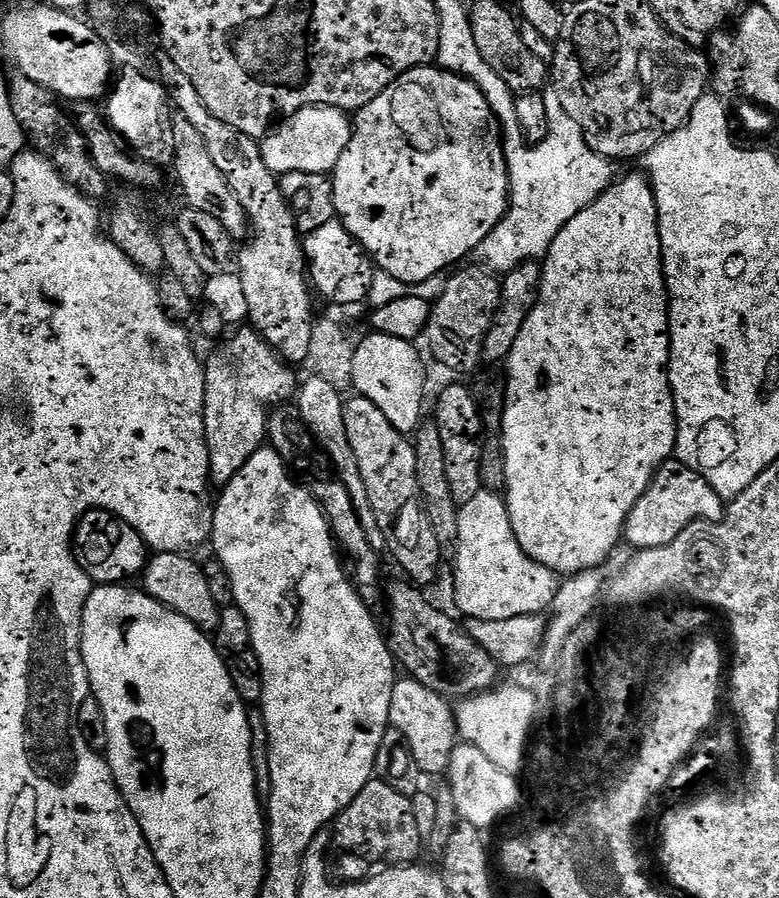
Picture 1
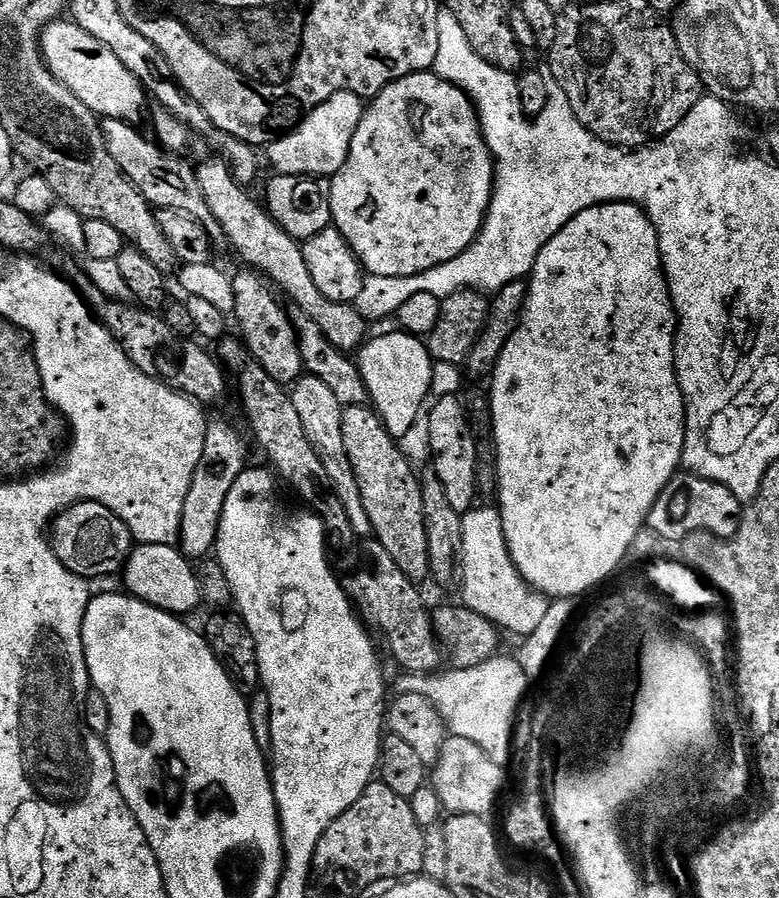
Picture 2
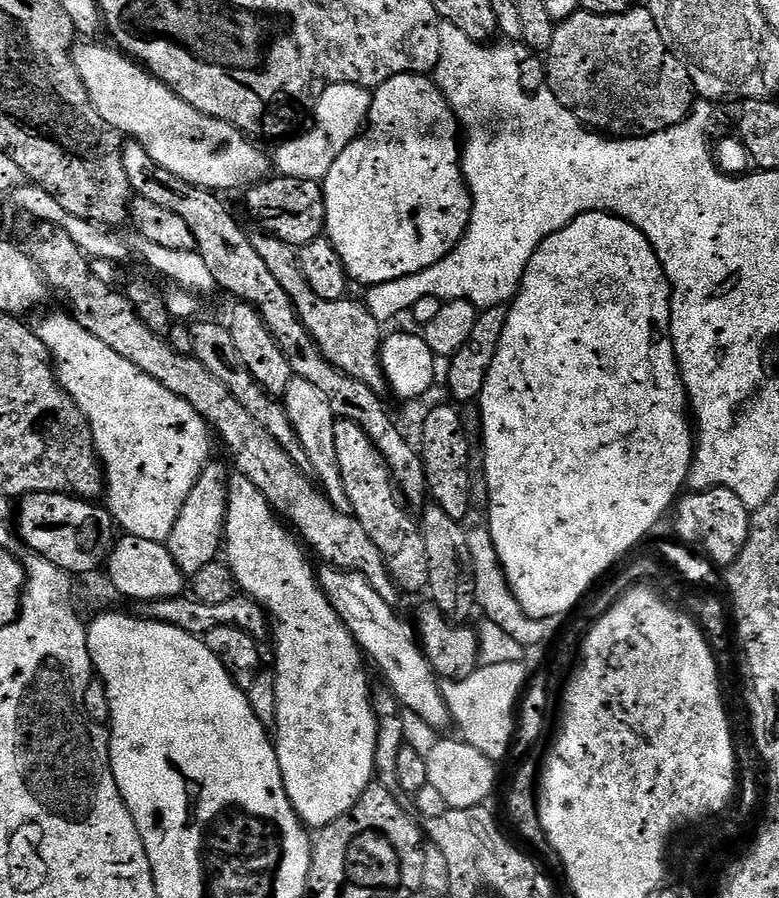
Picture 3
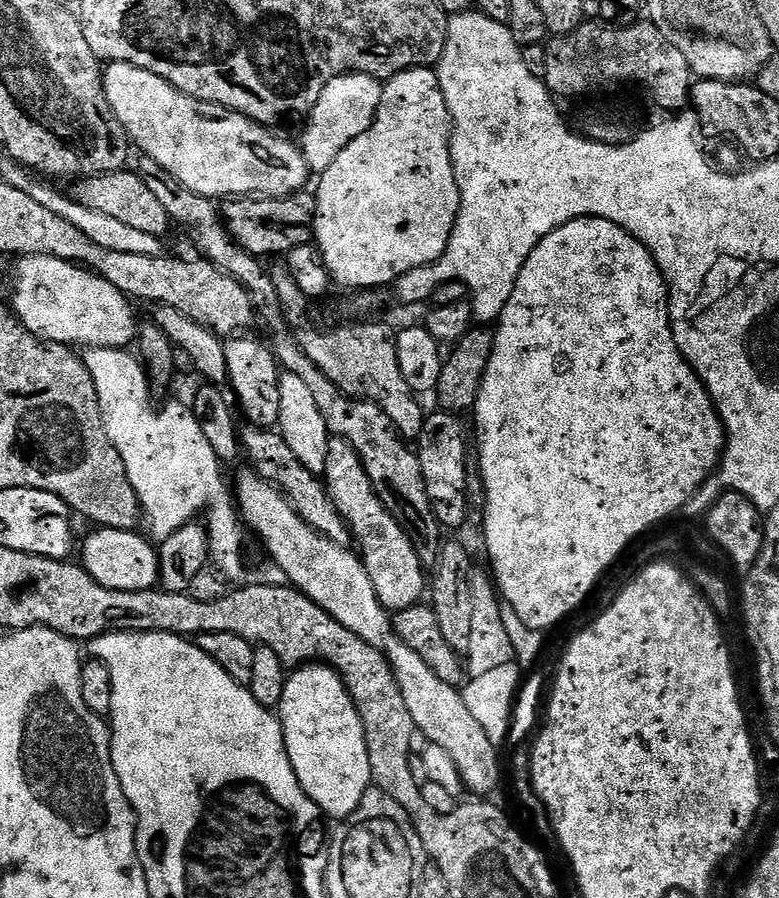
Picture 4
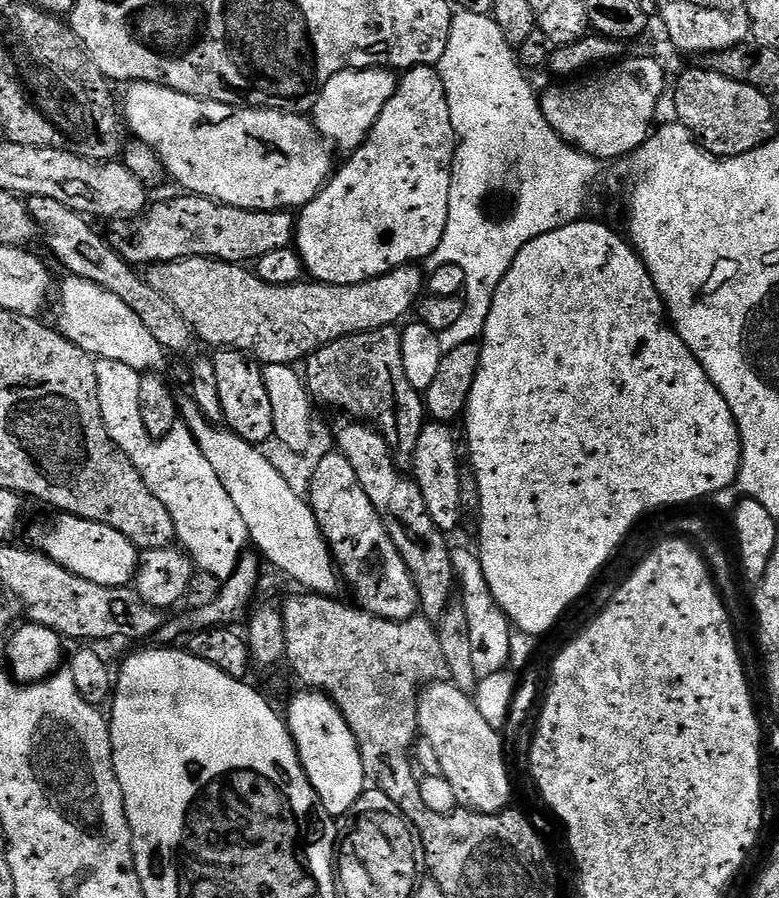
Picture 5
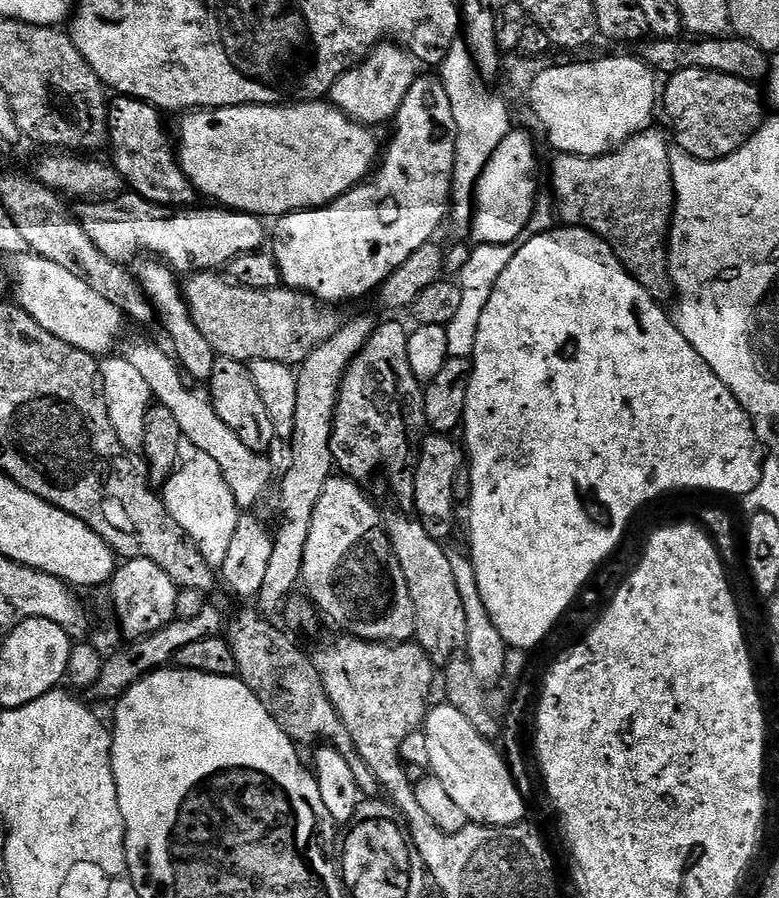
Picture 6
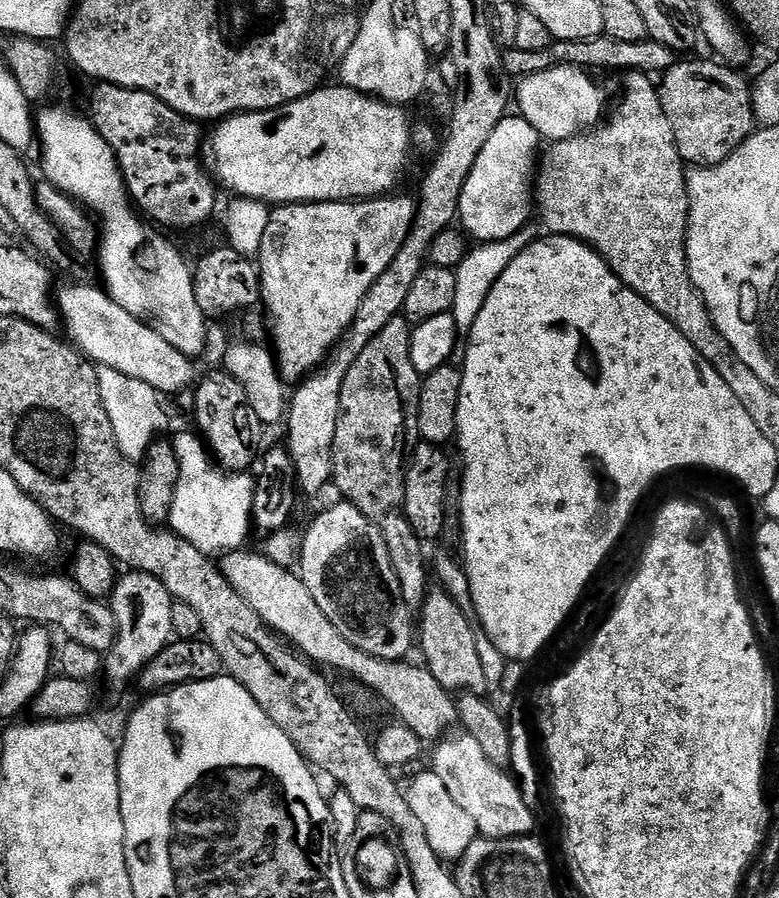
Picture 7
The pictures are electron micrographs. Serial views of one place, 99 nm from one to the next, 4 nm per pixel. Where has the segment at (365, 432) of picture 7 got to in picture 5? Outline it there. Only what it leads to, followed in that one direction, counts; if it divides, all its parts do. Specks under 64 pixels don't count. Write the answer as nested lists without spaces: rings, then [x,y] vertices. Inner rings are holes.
[[[393,326],[344,336],[312,353],[306,361],[306,383],[313,401],[341,408],[344,414],[367,422],[386,438],[399,463],[411,465],[418,434],[426,423],[421,393],[410,386],[406,366],[402,366],[401,329]]]

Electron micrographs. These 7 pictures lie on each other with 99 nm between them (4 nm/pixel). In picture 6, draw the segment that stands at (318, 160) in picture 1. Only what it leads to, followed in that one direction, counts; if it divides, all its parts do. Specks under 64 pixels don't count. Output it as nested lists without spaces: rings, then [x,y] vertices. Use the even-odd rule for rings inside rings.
[[[381,42],[361,64],[344,72],[330,93],[331,103],[341,108],[352,120],[360,124],[377,126],[393,119],[402,106],[410,86],[418,78],[417,61],[413,60],[399,44]]]

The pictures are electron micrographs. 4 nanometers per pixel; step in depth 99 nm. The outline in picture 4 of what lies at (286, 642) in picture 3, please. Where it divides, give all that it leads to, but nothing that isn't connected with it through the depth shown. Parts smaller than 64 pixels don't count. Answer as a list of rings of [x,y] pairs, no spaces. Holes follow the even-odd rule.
[[[309,662],[295,669],[295,671],[287,677],[285,682],[285,690],[282,691],[282,698],[278,707],[278,719],[284,731],[284,748],[288,751],[290,766],[294,766],[294,774],[298,778],[298,782],[306,795],[319,806],[321,813],[323,813],[325,817],[336,816],[335,818],[343,818],[347,816],[349,812],[354,811],[358,806],[358,802],[362,802],[362,798],[368,793],[369,787],[372,784],[372,771],[370,770],[370,754],[366,750],[364,723],[358,714],[356,704],[352,700],[352,693],[349,692],[344,679],[341,678],[333,668],[329,668],[328,665],[323,662]]]

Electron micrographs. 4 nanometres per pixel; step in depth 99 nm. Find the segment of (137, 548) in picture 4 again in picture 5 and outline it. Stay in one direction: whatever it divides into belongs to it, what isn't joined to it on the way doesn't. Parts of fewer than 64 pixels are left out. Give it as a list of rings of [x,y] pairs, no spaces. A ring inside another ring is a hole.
[[[60,514],[55,518],[56,524],[50,525],[40,536],[38,548],[44,555],[58,566],[70,570],[70,574],[78,574],[78,578],[86,578],[86,582],[98,582],[98,586],[126,588],[135,581],[142,556],[126,534],[118,534],[114,526],[77,516]]]

